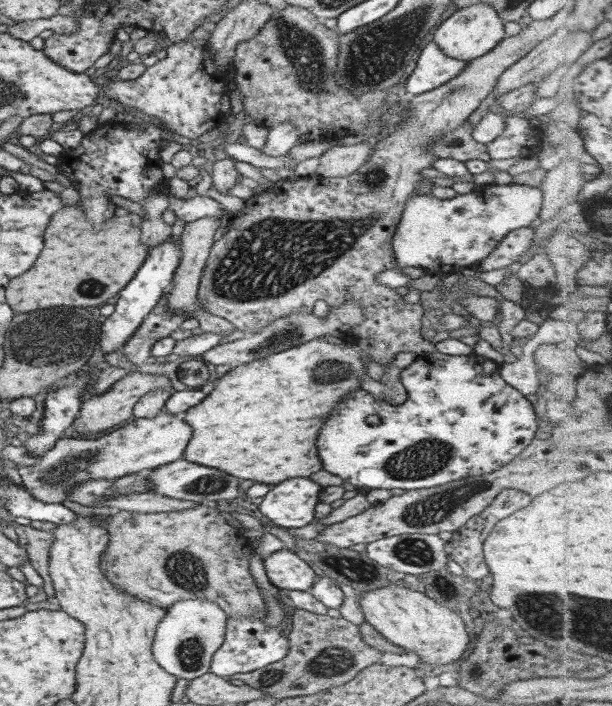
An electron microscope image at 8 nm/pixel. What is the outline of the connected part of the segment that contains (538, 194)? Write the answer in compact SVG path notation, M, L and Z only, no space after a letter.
M510 183L481 185L470 194L440 200L430 194L414 194L401 214L393 236L397 266L423 268L426 273L443 275L470 272L492 254L511 230L527 227L539 216L543 192L539 187Z

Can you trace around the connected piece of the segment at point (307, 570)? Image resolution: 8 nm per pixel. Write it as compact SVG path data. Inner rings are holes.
M284 548L264 557L264 569L270 583L279 590L305 591L317 581L317 576L305 560Z

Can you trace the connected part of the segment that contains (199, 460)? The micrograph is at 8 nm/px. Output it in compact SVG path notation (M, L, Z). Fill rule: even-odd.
M320 339L287 348L282 352L247 362L232 368L216 380L216 386L196 406L185 413L185 423L192 427L192 440L185 446L183 459L188 462L224 470L242 480L269 486L280 484L290 477L309 477L323 469L314 448L320 426L330 410L346 396L346 392L360 388L360 378L366 368L360 356L369 357L358 345L337 346Z

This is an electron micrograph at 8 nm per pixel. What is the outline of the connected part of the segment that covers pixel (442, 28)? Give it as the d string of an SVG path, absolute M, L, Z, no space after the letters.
M473 4L458 9L448 19L440 22L433 41L446 57L470 62L486 55L504 38L504 24L492 4Z

